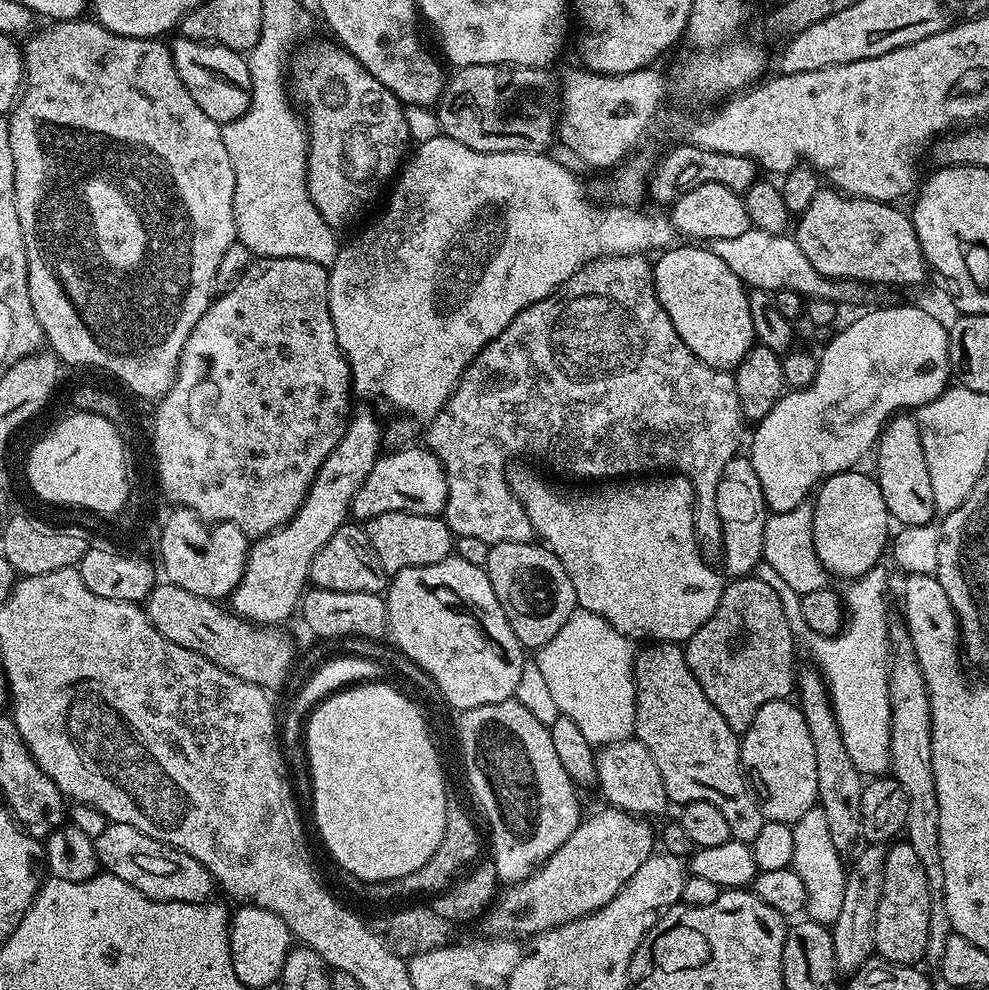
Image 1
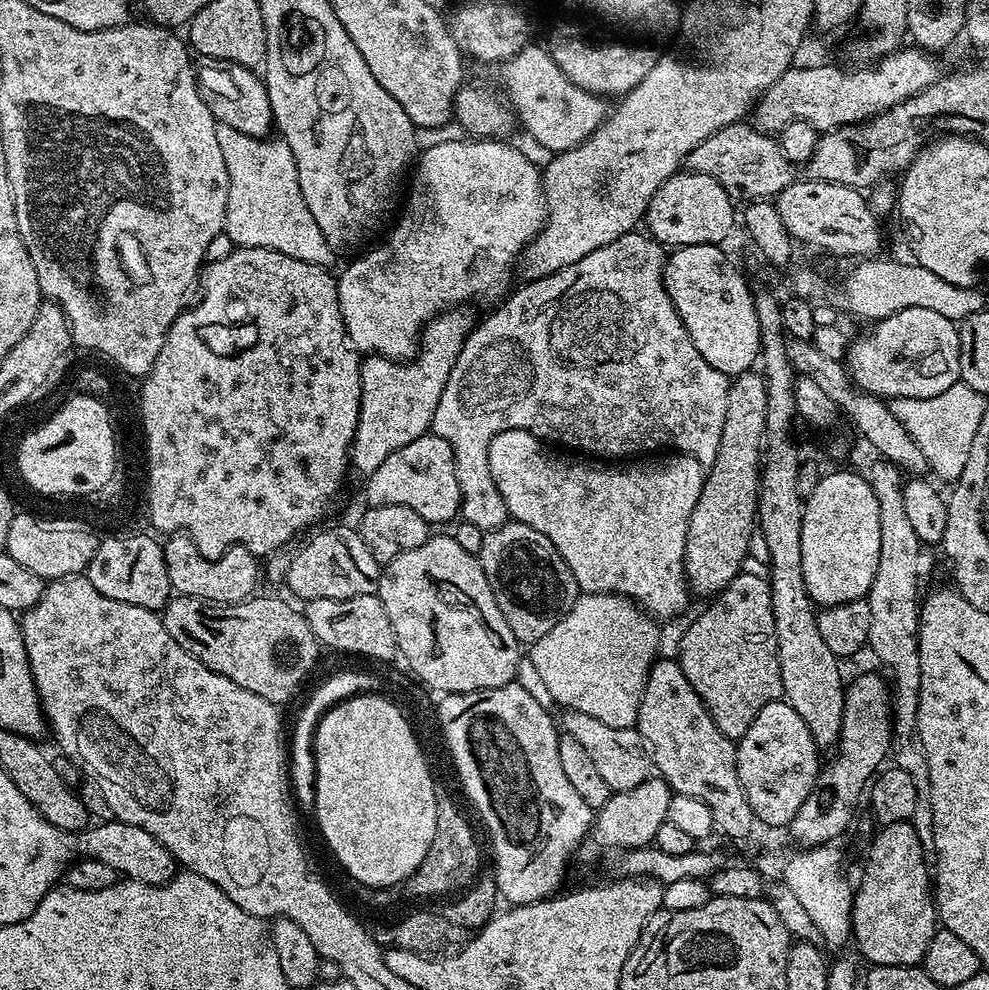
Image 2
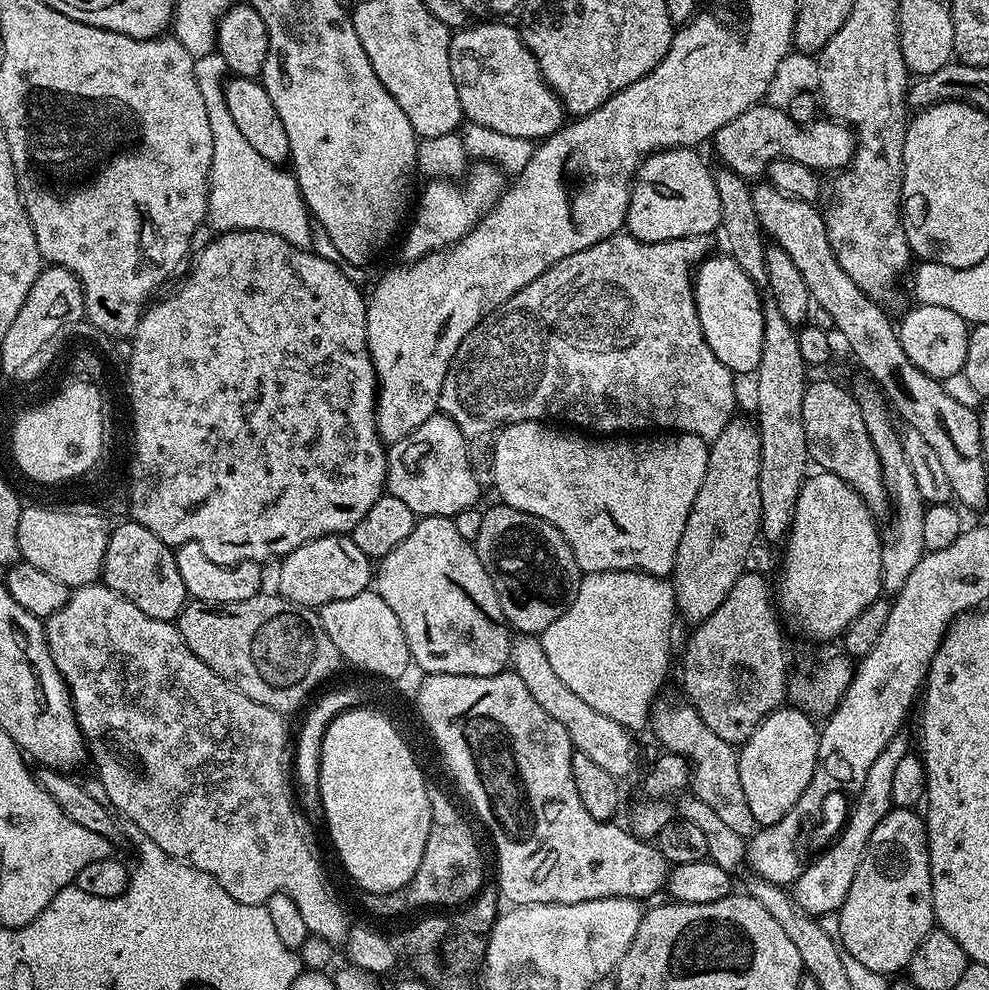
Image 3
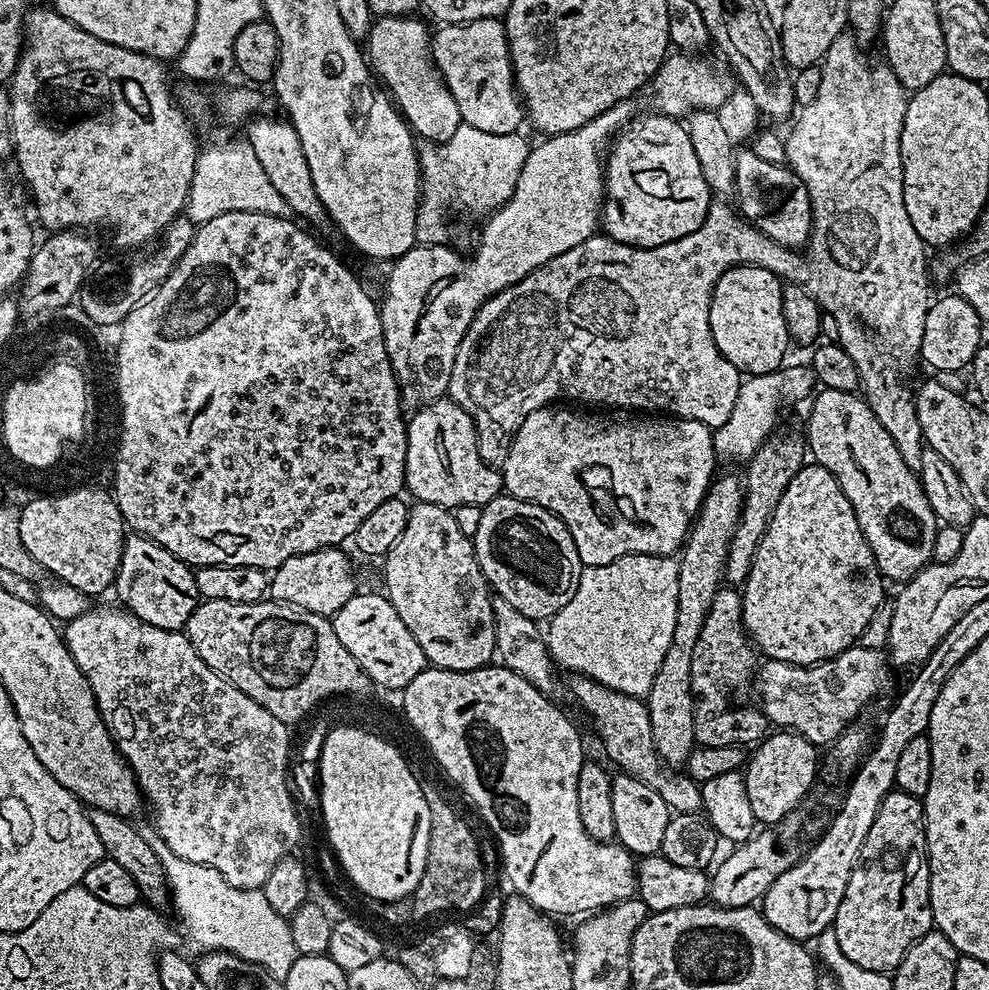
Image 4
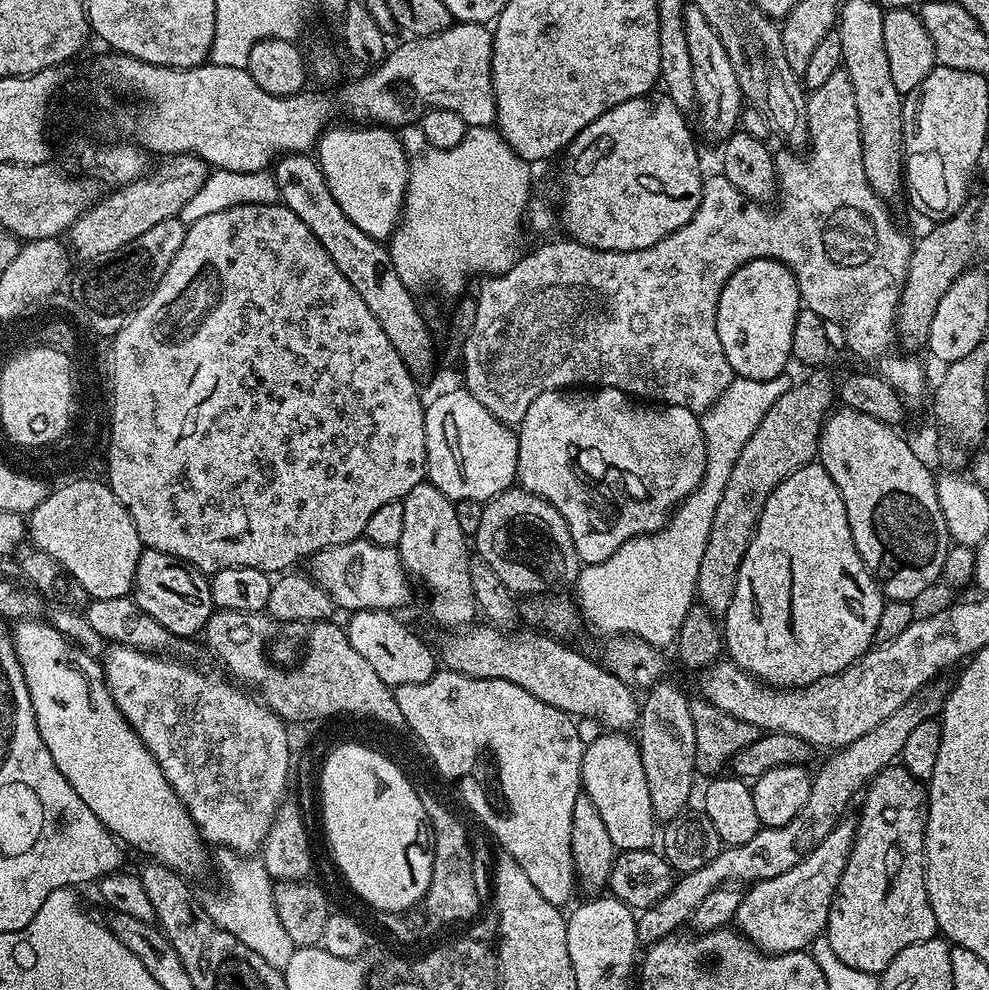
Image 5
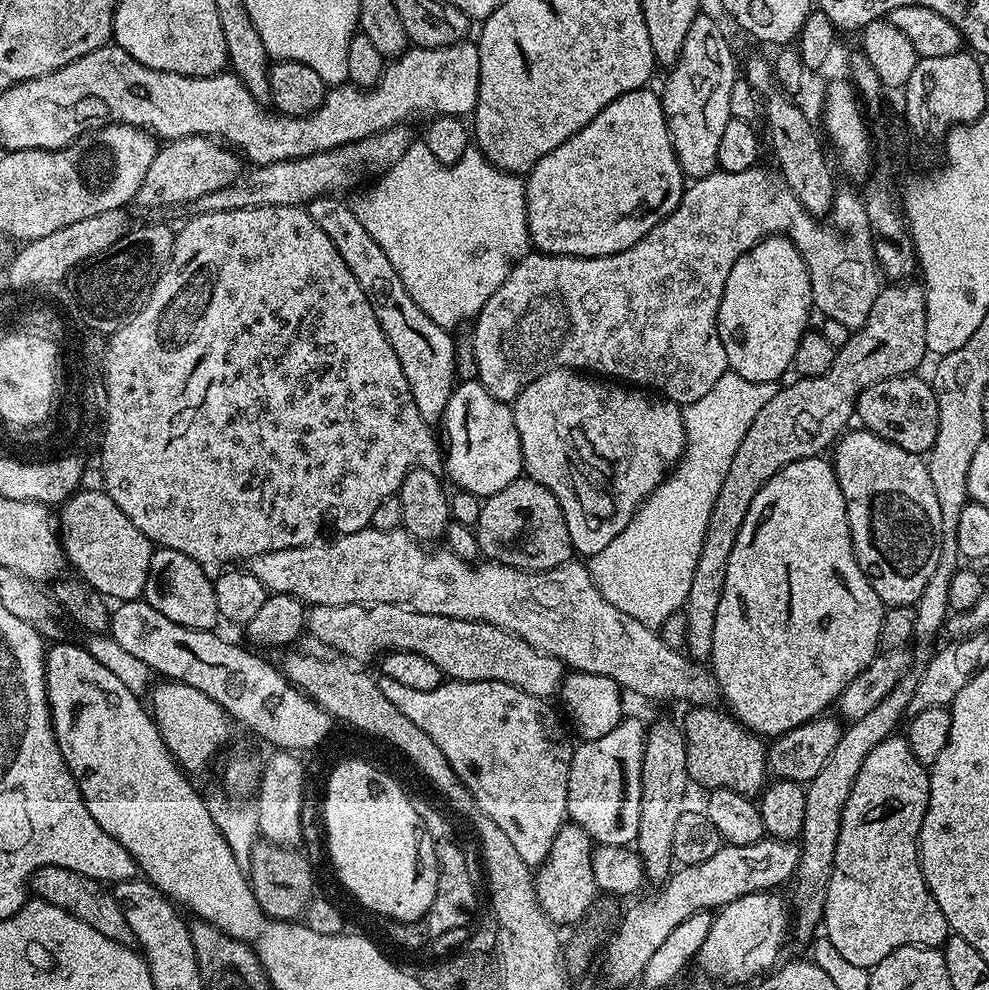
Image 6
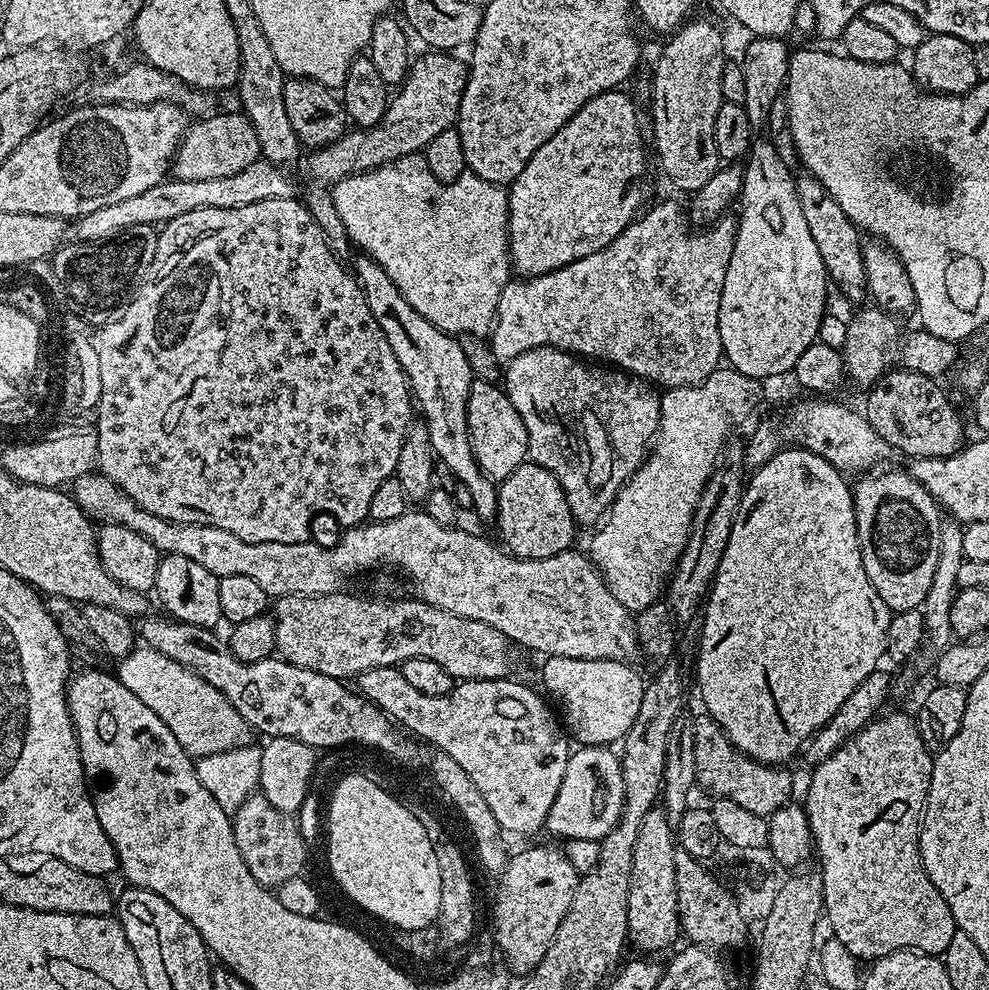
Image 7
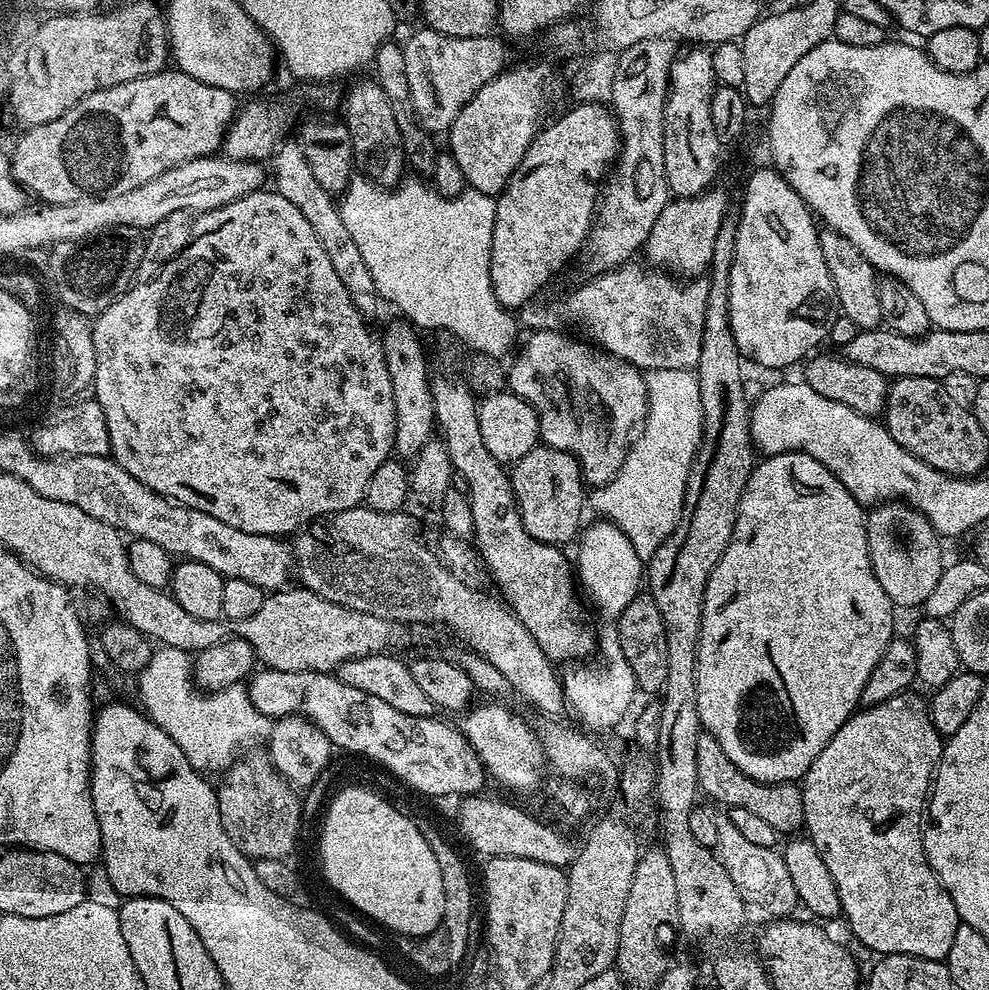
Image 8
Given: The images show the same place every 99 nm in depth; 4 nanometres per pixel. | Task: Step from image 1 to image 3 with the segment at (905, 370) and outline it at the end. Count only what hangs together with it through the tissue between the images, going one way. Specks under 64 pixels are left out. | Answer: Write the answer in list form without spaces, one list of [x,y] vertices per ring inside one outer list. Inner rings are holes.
[[[922,304],[913,307],[913,312],[908,312],[904,316],[904,321],[899,321],[898,335],[902,350],[906,352],[906,358],[928,376],[933,376],[941,382],[959,377],[964,371],[966,362],[966,346],[968,345],[968,333],[970,325],[967,320],[958,318],[952,310],[946,310],[942,306],[930,306]]]

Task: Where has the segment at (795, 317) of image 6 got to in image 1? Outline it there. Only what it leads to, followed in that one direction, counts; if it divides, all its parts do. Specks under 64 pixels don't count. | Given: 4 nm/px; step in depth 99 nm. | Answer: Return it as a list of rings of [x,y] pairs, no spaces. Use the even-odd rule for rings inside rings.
[[[673,246],[655,257],[652,281],[656,297],[674,322],[678,338],[698,359],[712,368],[735,369],[756,340],[746,285],[707,246],[688,247],[692,248]]]

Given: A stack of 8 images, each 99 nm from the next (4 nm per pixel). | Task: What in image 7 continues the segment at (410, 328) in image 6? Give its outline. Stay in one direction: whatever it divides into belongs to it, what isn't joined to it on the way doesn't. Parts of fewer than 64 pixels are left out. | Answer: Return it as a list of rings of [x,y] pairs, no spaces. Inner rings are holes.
[[[363,254],[357,257],[354,277],[364,291],[366,306],[370,306],[374,322],[382,326],[382,334],[386,334],[390,350],[394,350],[394,358],[398,358],[398,362],[404,367],[404,375],[408,378],[419,415],[420,412],[424,415],[421,416],[422,423],[428,427],[435,459],[451,470],[457,481],[466,484],[473,495],[471,511],[484,520],[495,521],[498,516],[498,488],[480,469],[472,449],[472,435],[468,432],[468,399],[474,375],[472,376],[472,364],[460,345],[461,341],[426,322],[426,318],[422,318],[422,314],[418,314],[418,310],[414,310],[414,306],[410,306],[410,302],[402,298],[394,282],[390,282],[386,272],[376,262]]]

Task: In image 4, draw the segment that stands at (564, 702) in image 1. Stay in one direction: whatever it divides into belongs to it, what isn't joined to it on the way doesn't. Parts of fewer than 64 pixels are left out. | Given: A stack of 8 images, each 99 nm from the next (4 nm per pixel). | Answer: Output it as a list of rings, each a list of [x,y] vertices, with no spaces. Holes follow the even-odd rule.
[[[626,554],[606,566],[585,567],[578,578],[574,598],[547,621],[546,639],[553,661],[559,667],[561,664],[568,674],[588,676],[612,691],[647,697],[674,634],[674,618],[678,618],[679,569],[680,561],[675,555],[650,554]]]

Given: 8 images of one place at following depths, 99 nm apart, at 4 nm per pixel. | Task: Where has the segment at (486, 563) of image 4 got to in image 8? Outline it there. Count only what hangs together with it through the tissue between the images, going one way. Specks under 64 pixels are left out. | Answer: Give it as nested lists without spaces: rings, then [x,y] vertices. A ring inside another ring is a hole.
[[[537,446],[511,465],[510,475],[524,529],[547,544],[565,546],[573,539],[572,544],[582,528],[580,511],[586,508],[586,481],[576,457],[558,448]]]

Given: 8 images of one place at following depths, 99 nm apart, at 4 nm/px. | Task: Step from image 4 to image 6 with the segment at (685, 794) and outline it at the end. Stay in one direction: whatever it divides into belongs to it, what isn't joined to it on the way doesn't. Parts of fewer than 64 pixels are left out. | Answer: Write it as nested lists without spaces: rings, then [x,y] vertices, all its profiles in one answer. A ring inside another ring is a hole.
[[[351,604],[350,606],[322,606],[315,605],[306,616],[306,632],[315,643],[324,645],[325,648],[353,661],[372,660],[383,657],[390,652],[413,652],[422,654],[422,658],[430,658],[434,666],[448,680],[497,680],[506,682],[518,690],[531,696],[552,698],[561,691],[561,684],[566,677],[564,661],[530,646],[522,638],[502,630],[498,626],[483,624],[480,620],[459,620],[446,618],[438,614],[422,614],[415,612],[411,606],[403,604]]]

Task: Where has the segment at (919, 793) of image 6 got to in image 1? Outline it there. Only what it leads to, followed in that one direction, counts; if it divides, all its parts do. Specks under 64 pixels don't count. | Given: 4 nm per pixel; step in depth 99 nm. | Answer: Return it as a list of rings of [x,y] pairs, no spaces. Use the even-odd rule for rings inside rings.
[[[907,842],[893,843],[884,853],[884,881],[876,902],[875,955],[891,964],[915,965],[920,962],[916,960],[925,959],[929,930],[930,886],[926,882],[926,870],[918,854],[914,854],[914,846]]]

